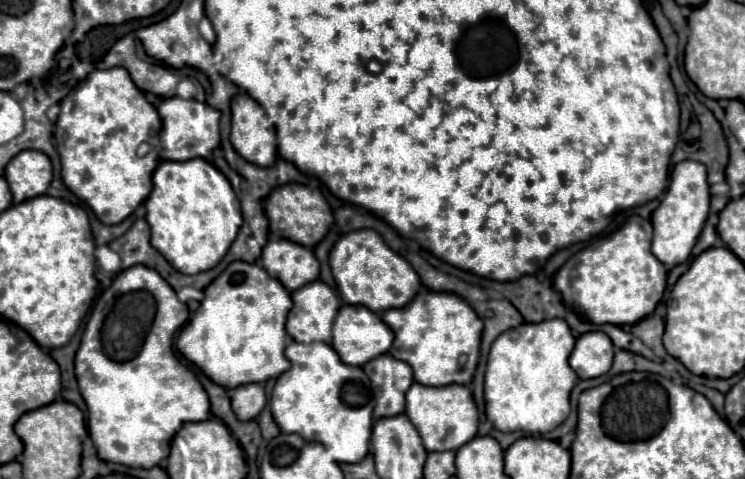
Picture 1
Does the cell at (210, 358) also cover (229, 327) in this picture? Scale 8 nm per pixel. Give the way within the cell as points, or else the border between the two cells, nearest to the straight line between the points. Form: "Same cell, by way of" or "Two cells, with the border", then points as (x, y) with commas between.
Same cell, by way of (213, 349)

